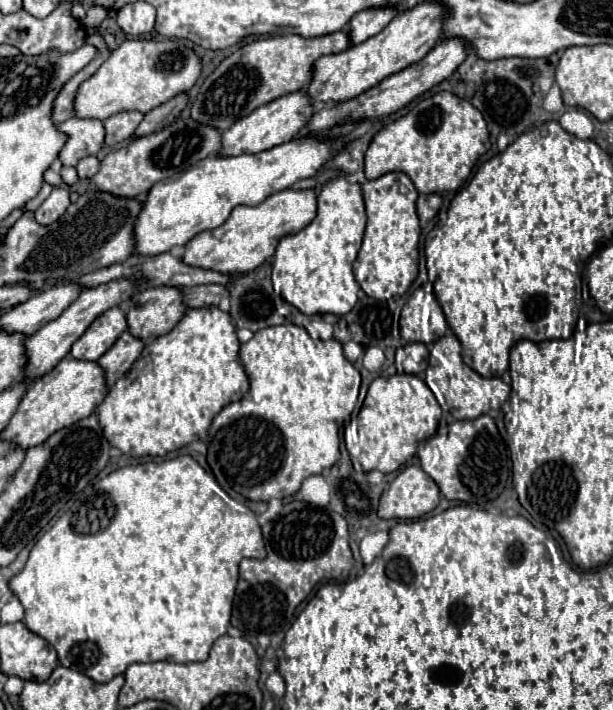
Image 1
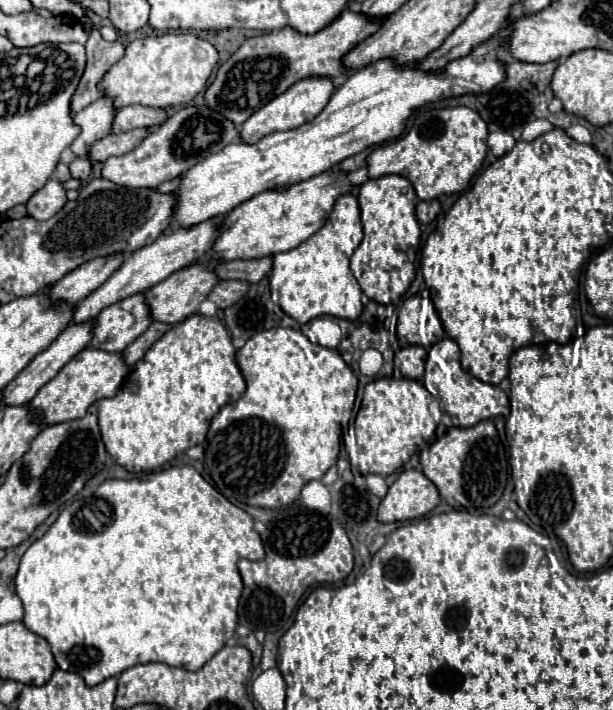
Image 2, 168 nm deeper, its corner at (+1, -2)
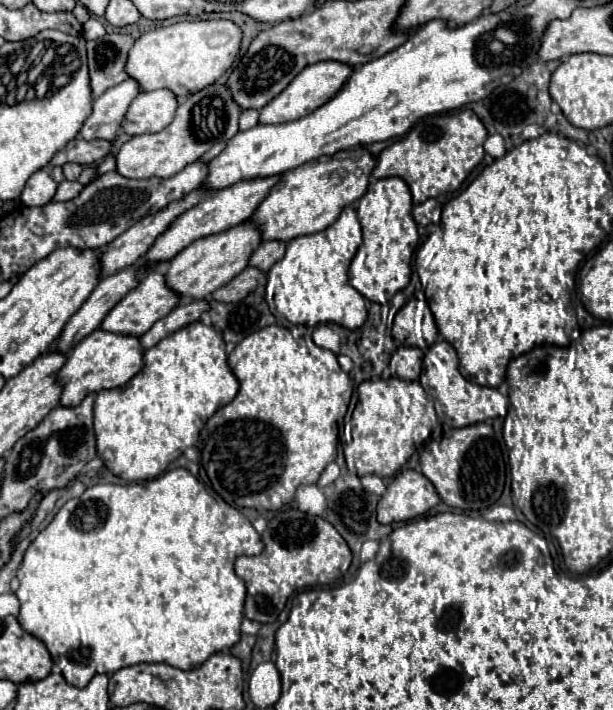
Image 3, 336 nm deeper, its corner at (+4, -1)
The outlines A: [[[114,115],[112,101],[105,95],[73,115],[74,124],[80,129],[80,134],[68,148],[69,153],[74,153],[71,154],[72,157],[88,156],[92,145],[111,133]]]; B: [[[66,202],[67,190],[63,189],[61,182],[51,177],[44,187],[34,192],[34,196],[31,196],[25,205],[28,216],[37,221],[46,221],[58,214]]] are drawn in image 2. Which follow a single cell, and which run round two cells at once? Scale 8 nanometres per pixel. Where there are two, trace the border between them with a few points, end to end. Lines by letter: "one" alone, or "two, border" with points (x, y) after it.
A: one
B: one

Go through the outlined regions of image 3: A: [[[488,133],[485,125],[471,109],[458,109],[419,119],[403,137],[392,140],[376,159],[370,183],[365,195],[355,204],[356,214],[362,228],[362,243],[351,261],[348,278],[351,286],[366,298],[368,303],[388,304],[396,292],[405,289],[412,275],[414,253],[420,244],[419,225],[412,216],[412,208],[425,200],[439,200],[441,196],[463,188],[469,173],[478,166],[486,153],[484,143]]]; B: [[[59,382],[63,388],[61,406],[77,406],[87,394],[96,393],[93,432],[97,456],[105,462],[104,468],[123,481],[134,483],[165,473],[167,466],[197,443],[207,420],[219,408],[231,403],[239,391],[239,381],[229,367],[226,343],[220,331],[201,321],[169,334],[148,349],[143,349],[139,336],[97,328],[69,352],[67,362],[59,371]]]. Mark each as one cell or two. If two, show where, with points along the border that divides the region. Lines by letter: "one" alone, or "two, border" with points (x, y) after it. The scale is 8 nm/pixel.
A: two, border (371, 178), (398, 177), (408, 187), (414, 204)
B: two, border (146, 349), (142, 355), (142, 367), (138, 372), (122, 385), (101, 389), (96, 393)

